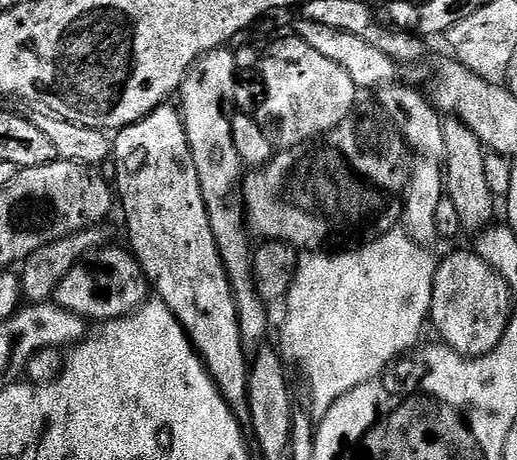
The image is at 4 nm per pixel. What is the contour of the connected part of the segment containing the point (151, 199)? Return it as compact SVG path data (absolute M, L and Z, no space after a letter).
M163 106L152 110L152 114L145 116L140 122L136 122L127 128L117 129L116 135L112 140L112 165L114 164L114 176L118 179L118 188L116 184L116 196L120 201L120 208L126 211L126 228L130 231L129 251L134 253L134 257L140 262L140 266L144 270L146 279L153 291L156 293L157 299L163 300L168 306L168 310L172 310L172 314L180 322L182 329L189 336L191 344L202 358L202 363L206 365L206 370L214 379L214 385L222 392L222 397L226 399L230 409L234 415L239 418L249 417L250 402L248 399L248 382L250 381L250 360L248 359L248 346L242 340L240 334L240 322L238 321L238 307L234 298L234 291L230 285L228 274L224 270L224 262L220 258L220 250L216 246L216 238L212 234L212 226L208 218L208 210L204 202L204 194L200 190L200 178L196 174L196 166L192 162L192 150L188 146L188 134L186 128L182 124L182 113L177 107Z

